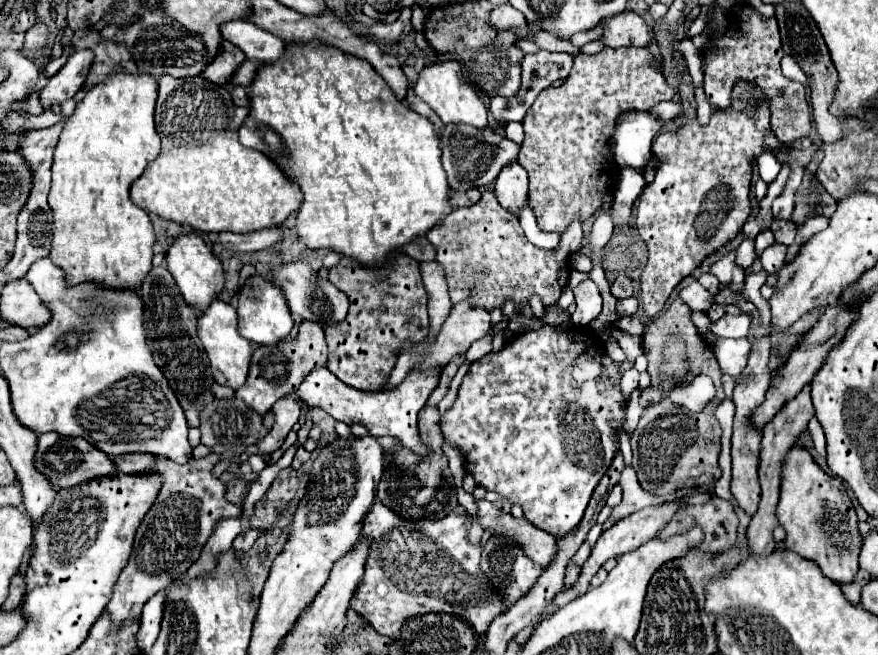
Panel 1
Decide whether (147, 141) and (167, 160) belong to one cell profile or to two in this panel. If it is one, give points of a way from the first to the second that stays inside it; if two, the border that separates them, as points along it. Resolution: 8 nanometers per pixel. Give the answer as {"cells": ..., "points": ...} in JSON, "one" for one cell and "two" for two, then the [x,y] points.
{"cells":"two","points":[[133,182],[143,174],[145,168],[153,160],[156,160],[157,156],[161,153],[161,139],[154,121],[156,103]]}

